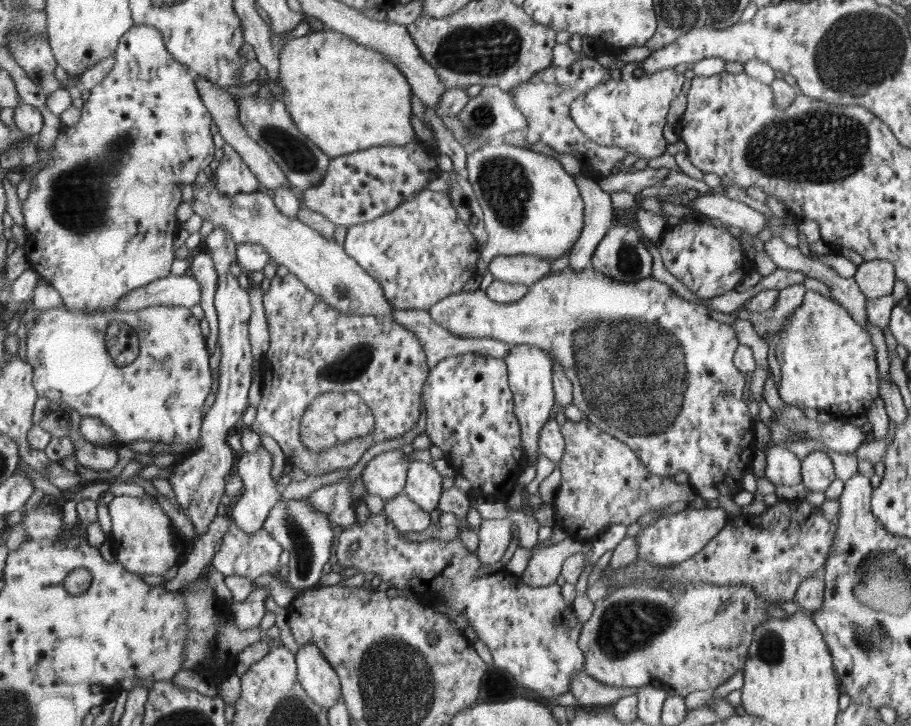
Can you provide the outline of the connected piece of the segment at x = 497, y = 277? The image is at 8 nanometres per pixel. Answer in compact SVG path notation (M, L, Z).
M499 255L491 260L488 271L494 281L526 284L530 287L548 275L551 263L531 255Z

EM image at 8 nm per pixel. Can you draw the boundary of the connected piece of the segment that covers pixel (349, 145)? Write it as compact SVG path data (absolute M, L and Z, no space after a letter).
M321 30L310 32L302 38L292 38L279 46L280 61L280 87L282 87L281 100L286 105L286 110L290 113L294 124L298 130L306 135L318 148L324 151L331 159L337 156L349 155L350 153L366 150L376 146L408 146L416 138L414 128L412 128L412 112L410 112L410 96L414 96L411 91L410 82L406 82L403 71L394 63L387 59L384 53L378 52L370 47L363 46L356 42L352 37L335 30Z

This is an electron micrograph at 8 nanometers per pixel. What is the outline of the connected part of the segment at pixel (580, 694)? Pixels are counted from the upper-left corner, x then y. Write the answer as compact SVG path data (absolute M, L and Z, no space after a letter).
M580 671L571 680L570 691L580 705L602 704L608 706L619 698L636 695L638 688L606 685L587 675L584 671Z

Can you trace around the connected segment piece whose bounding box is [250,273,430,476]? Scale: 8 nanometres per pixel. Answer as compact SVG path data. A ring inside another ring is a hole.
M291 273L284 278L277 275L272 278L270 288L263 293L263 308L269 328L269 347L262 358L262 398L250 428L259 435L268 434L274 438L288 464L301 468L307 476L351 468L374 443L400 438L416 426L420 417L421 391L426 386L430 372L422 342L415 332L397 323L391 316L354 316L341 312ZM334 391L352 391L363 397L374 413L375 430L362 438L350 439L334 451L316 453L302 441L303 416L316 398Z

